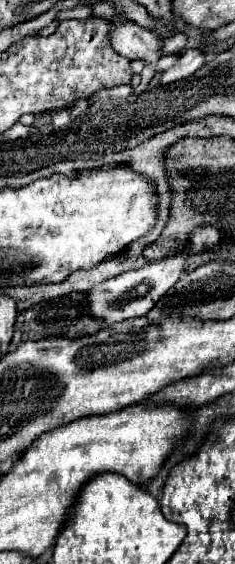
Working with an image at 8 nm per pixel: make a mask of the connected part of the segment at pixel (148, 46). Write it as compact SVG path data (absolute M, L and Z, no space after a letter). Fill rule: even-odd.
M135 23L115 25L111 33L111 45L115 51L119 51L119 55L125 55L133 61L143 61L147 67L155 67L163 57L159 51L159 33Z

